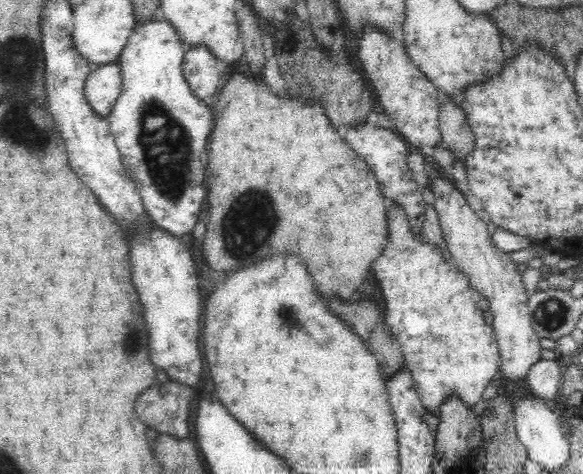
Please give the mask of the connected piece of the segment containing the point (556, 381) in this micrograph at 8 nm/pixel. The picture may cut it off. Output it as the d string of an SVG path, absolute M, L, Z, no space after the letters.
M541 359L536 365L532 365L528 373L527 380L530 389L547 405L560 397L558 390L562 385L563 365L562 359Z

